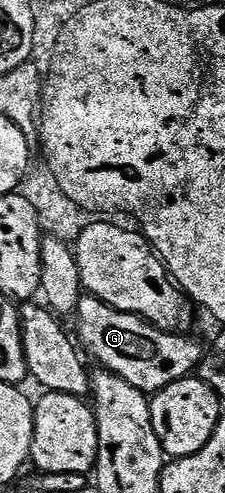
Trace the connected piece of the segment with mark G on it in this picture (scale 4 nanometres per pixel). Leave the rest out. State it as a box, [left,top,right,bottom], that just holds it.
[77,297,205,393]

